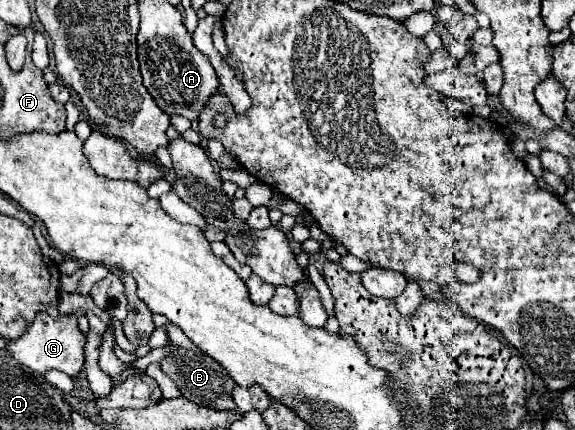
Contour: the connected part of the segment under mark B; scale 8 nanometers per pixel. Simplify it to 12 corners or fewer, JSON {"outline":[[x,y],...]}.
{"outline":[[177,347],[159,361],[181,395],[237,409],[235,381],[209,355]]}

